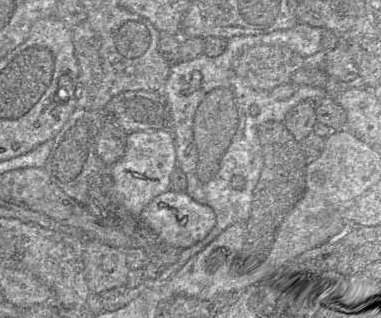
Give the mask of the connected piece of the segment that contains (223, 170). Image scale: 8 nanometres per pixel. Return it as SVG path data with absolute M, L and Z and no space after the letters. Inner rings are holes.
M298 22L295 26L285 30L276 30L267 34L235 36L227 40L225 51L216 57L201 54L198 57L184 62L171 64L167 81L160 94L169 110L169 130L174 137L177 166L181 168L187 178L185 192L196 202L210 206L216 215L216 225L209 234L191 247L181 250L178 261L160 269L156 278L156 285L163 286L173 275L178 272L187 261L209 243L219 236L227 227L237 222L247 222L253 201L253 191L259 180L263 168L263 152L259 142L257 129L267 121L284 122L287 113L301 101L307 100L318 103L327 93L324 89L309 85L295 87L293 95L286 100L275 100L270 92L257 90L250 83L238 76L233 70L234 59L244 50L258 45L279 45L290 48L304 58L305 68L324 69L324 60L307 58L322 50L321 36L324 29L312 27ZM251 106L257 106L258 113L251 114Z

